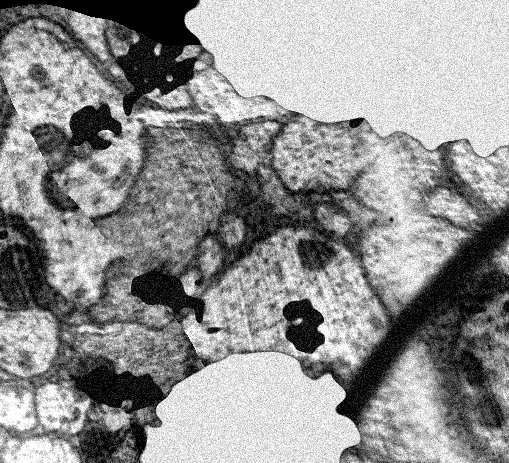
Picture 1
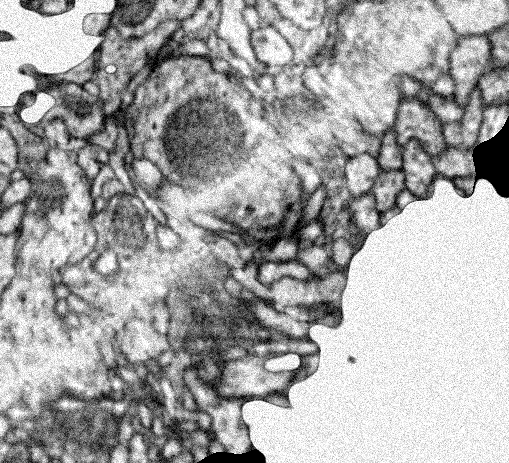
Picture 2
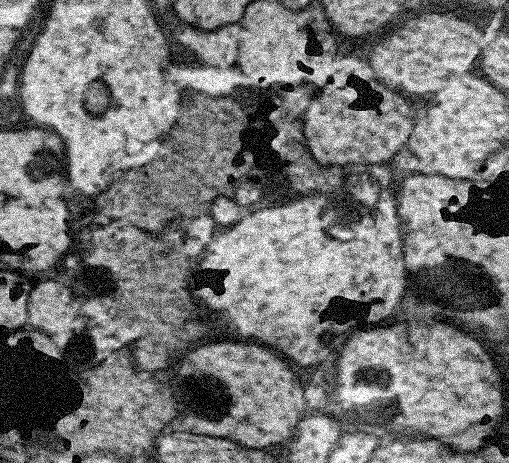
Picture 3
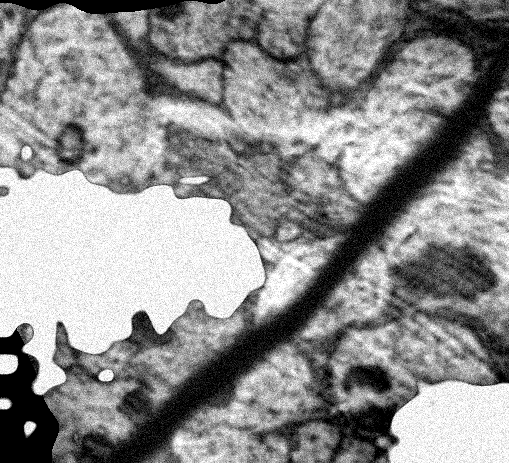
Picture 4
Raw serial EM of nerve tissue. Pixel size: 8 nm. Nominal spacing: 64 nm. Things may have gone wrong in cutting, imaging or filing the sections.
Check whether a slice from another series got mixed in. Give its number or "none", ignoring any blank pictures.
2

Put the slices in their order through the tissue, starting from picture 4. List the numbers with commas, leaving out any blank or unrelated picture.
4, 3, 1

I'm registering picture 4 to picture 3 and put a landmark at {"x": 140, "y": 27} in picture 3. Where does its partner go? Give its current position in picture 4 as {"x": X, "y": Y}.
{"x": 114, "y": 60}

